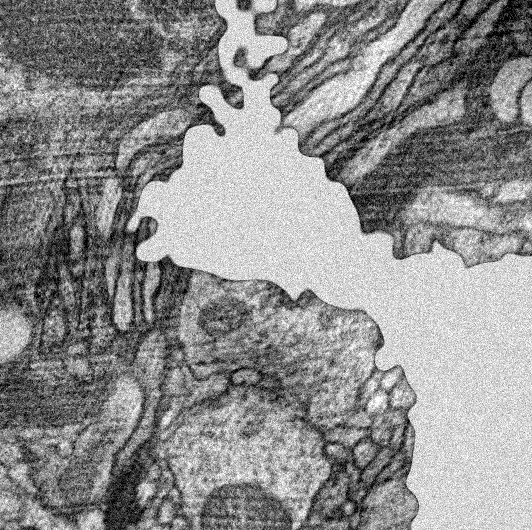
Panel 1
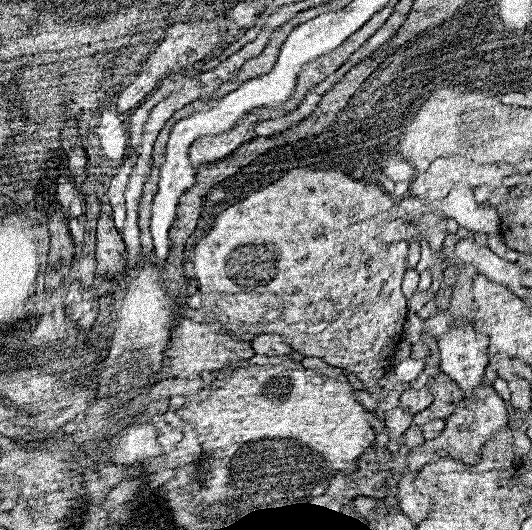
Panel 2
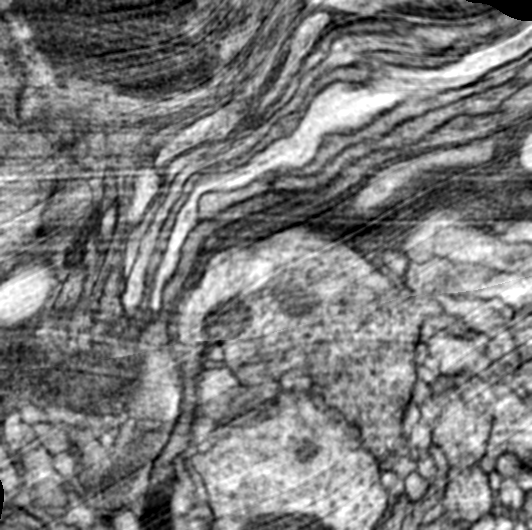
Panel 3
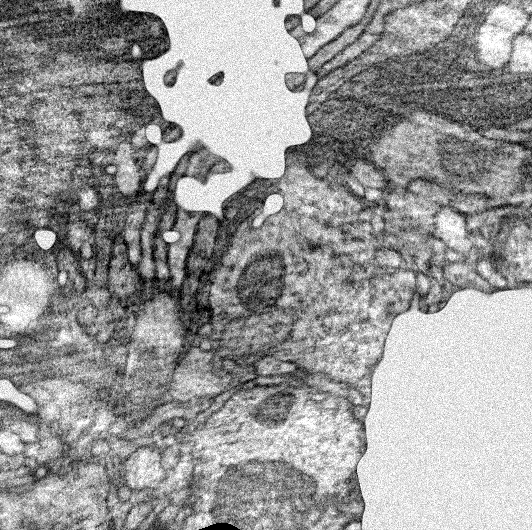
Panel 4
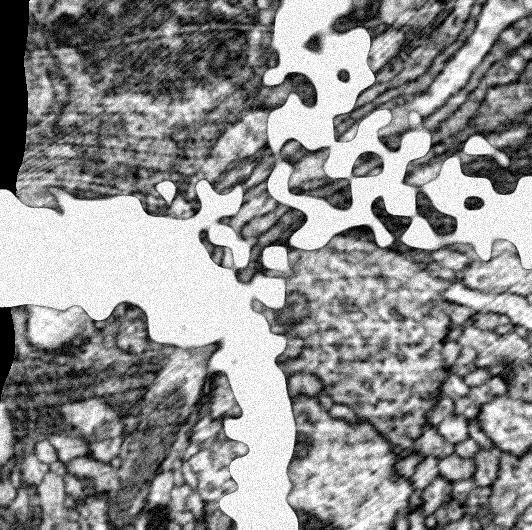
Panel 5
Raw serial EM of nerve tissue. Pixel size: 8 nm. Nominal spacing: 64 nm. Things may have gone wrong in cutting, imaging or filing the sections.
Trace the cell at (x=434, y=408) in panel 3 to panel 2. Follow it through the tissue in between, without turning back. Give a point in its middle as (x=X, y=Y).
(x=420, y=350)

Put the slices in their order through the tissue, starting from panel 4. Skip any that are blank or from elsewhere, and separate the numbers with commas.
4, 2, 5, 3, 1

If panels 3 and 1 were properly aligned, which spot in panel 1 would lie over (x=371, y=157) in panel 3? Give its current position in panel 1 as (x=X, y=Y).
(x=358, y=131)

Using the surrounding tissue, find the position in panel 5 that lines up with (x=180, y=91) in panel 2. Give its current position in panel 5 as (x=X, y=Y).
(x=241, y=178)

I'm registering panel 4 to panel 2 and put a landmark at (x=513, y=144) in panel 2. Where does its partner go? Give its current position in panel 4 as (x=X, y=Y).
(x=502, y=177)

